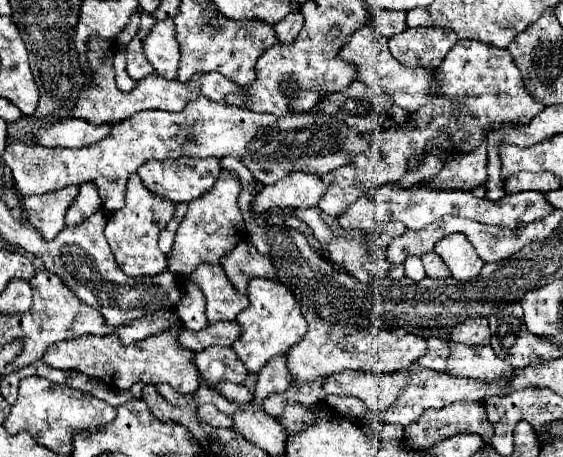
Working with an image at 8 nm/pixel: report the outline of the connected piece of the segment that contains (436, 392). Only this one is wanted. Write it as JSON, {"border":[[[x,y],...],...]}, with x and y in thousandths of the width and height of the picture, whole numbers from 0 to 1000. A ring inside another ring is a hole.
{"border":[[[728,801],[728,840],[718,849],[710,880],[703,880],[703,888],[689,893],[686,902],[679,902],[679,919],[686,928],[710,928],[710,932],[725,932],[732,923],[739,923],[753,897],[760,893],[789,893],[810,875],[845,875],[856,880],[867,867],[899,867],[906,862],[899,853],[899,836],[885,832],[885,836],[856,836],[856,832],[835,832],[835,827],[817,827],[817,823],[799,823],[792,814],[774,814],[774,810],[757,810],[757,805],[739,805]]]}

